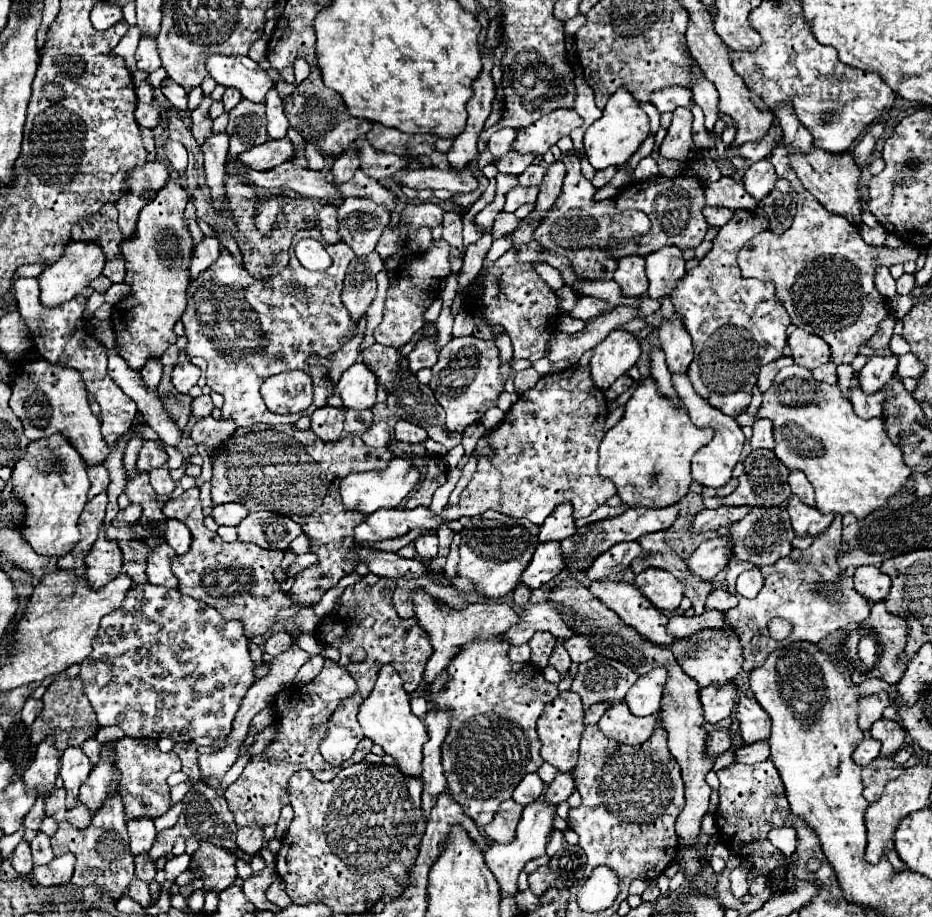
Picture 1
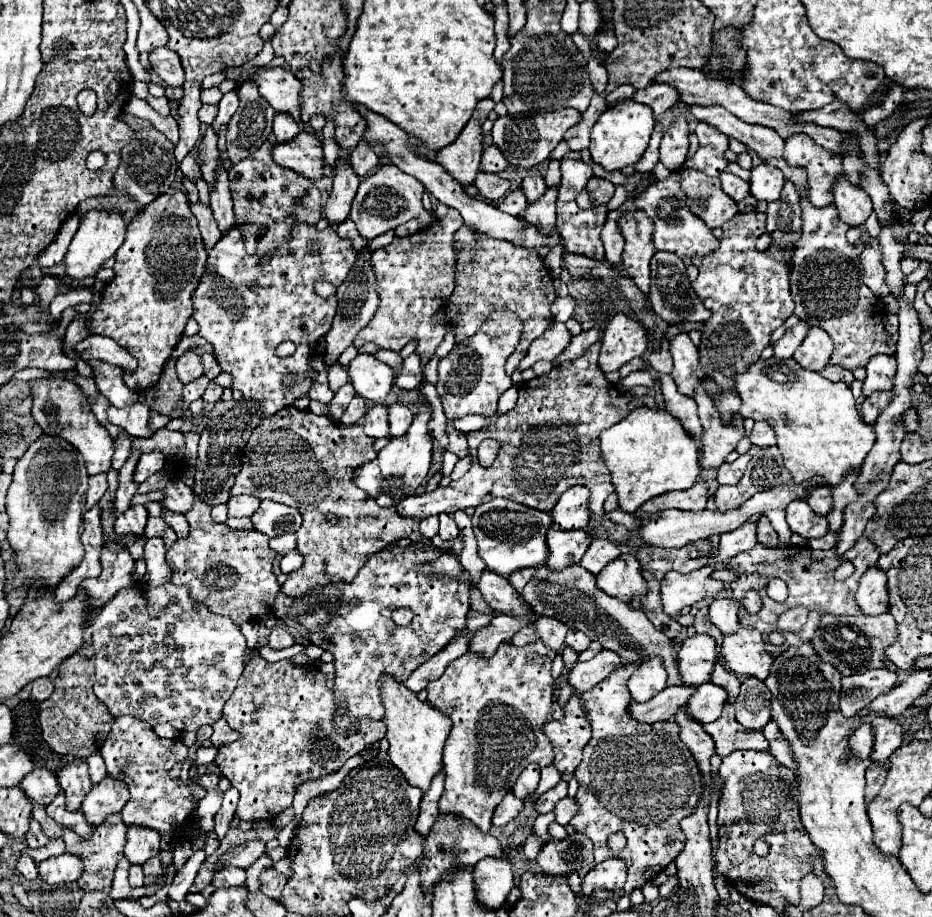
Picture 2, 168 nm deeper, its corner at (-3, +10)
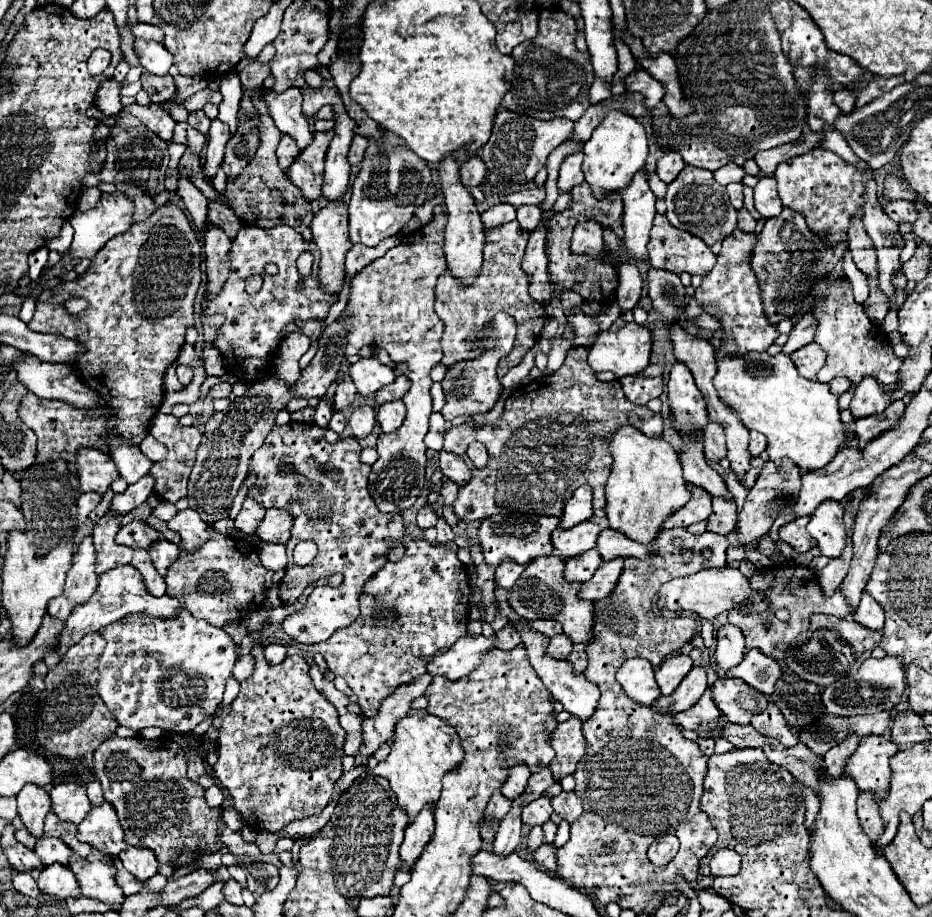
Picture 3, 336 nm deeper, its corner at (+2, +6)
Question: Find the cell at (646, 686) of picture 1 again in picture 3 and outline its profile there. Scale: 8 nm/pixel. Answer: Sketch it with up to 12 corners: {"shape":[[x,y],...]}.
{"shape":[[628,659],[616,681],[636,703],[660,697],[648,659]]}

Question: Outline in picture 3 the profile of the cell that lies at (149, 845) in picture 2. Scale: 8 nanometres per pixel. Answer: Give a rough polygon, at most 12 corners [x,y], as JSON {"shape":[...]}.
{"shape":[[128,847],[120,853],[124,869],[138,881],[158,873],[156,855]]}

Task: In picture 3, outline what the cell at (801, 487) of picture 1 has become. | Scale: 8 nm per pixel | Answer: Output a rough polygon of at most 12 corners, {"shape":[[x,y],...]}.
{"shape":[[838,501],[812,513],[808,533],[822,555],[840,557],[848,539]]}

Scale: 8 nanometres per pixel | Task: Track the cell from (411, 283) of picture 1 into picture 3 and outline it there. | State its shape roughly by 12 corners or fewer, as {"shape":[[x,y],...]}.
{"shape":[[446,215],[352,279],[346,355],[386,349],[408,411],[378,437],[368,489],[382,513],[426,485],[434,311]]}

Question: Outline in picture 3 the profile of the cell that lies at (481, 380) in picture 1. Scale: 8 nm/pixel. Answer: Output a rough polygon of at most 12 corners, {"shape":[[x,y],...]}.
{"shape":[[498,313],[496,349],[446,371],[446,421],[488,413],[500,397],[496,365],[512,351],[516,323]]}

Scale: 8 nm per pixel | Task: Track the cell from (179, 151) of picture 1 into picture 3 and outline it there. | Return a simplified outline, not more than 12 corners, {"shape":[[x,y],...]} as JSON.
{"shape":[[130,105],[160,139],[172,139],[176,121],[160,105]]}

